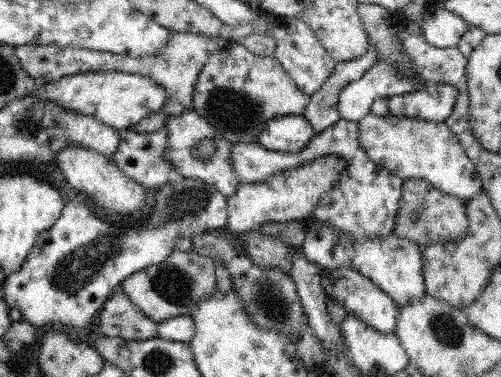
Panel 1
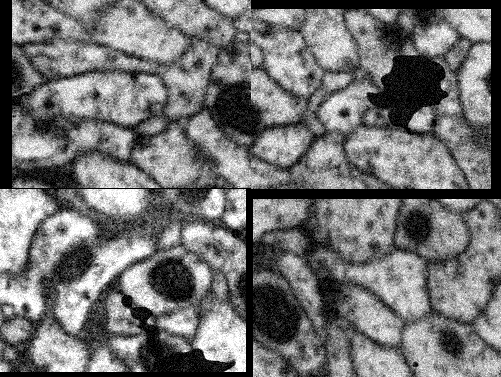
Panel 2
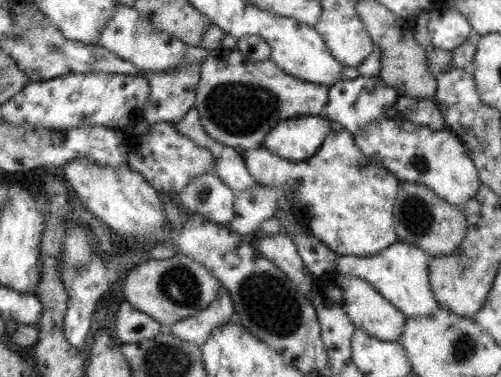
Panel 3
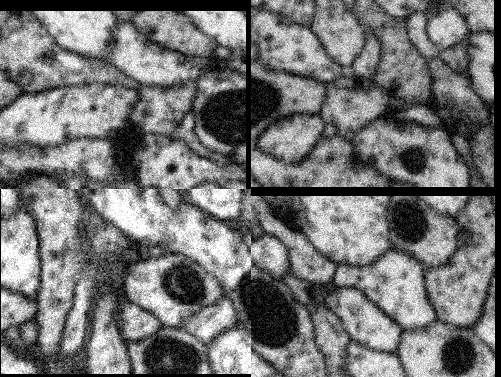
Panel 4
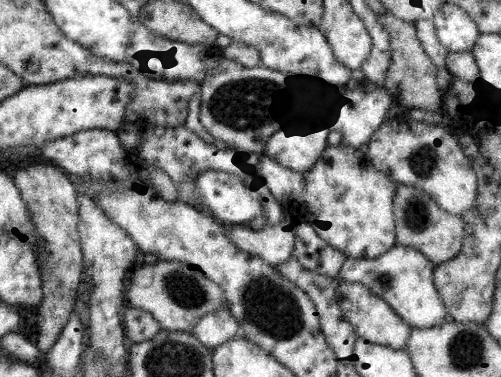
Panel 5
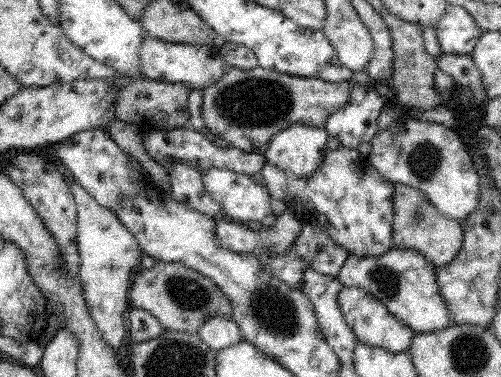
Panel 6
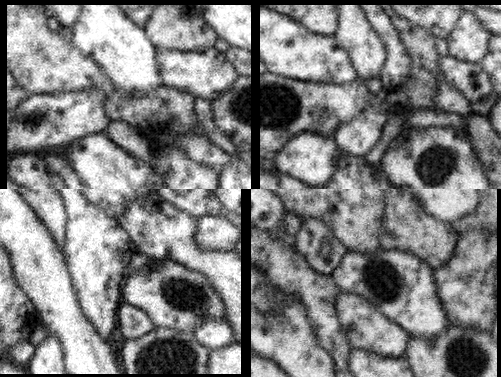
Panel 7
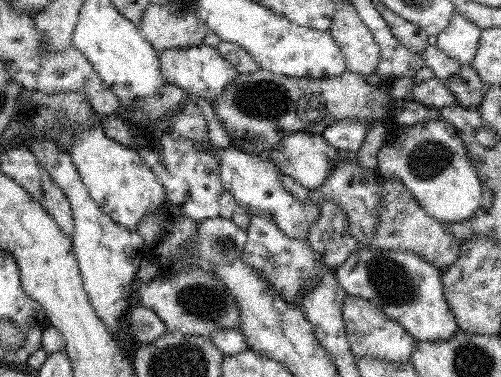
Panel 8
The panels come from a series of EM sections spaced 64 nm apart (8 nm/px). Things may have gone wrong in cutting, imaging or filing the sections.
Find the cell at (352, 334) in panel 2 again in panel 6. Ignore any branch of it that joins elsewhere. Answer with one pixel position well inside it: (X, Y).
(396, 372)

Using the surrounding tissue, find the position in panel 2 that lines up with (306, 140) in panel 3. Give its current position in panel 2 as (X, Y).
(295, 149)

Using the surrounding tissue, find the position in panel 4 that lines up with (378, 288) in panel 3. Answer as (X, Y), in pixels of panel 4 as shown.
(372, 295)

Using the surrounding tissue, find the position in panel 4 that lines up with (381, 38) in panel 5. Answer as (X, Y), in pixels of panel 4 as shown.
(374, 36)

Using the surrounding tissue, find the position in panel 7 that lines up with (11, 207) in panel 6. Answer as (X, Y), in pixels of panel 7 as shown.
(1, 203)

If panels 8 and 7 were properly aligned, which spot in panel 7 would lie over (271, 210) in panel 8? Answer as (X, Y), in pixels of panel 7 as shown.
(266, 210)

